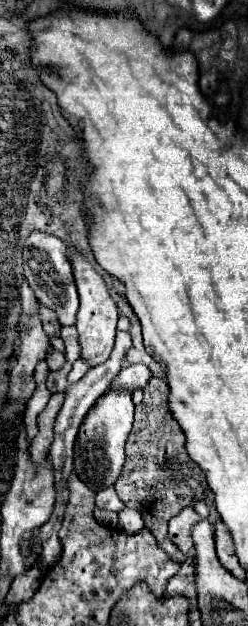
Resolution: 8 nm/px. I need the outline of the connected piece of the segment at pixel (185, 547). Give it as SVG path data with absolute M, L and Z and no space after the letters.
M185 507L179 515L169 519L169 537L171 541L179 547L181 553L189 555L189 551L193 549L193 541L191 541L191 527L193 523L197 523L201 517L191 509Z

